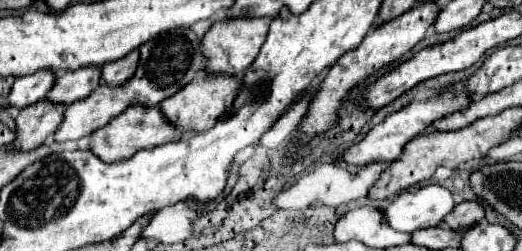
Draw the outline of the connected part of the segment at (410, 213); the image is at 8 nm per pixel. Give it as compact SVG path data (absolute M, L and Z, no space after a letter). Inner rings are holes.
M437 184L421 186L419 190L401 192L383 212L385 222L399 232L415 232L421 228L439 226L443 216L455 206L453 194Z

